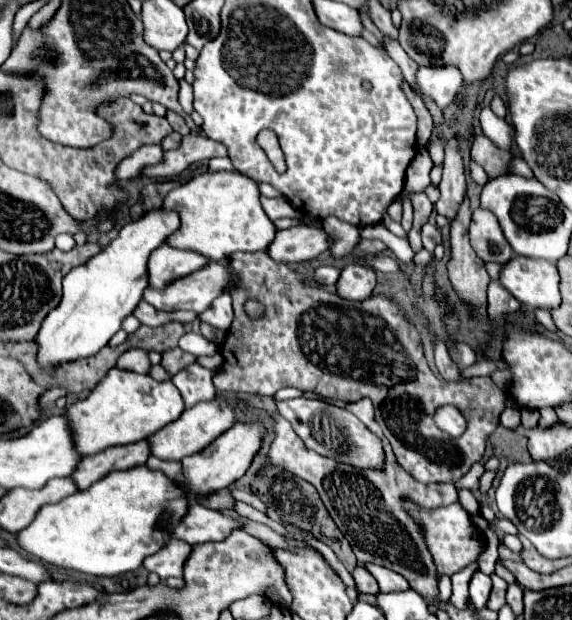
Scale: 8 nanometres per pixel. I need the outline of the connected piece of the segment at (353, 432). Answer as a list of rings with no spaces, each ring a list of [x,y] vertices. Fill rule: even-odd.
[[[305,397],[279,401],[277,411],[293,425],[293,431],[299,435],[299,439],[305,443],[307,449],[313,449],[319,455],[331,459],[339,459],[341,463],[351,463],[355,467],[381,467],[383,463],[381,441],[375,435],[371,435],[371,431],[367,431],[363,423],[349,411],[325,403],[321,399],[305,399]]]

